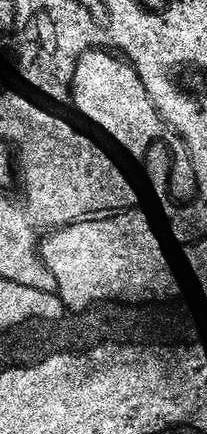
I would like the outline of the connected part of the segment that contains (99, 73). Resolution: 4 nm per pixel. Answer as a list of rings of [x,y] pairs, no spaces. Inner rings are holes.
[[[93,49],[82,53],[82,57],[76,62],[76,67],[70,72],[70,78],[73,89],[80,95],[84,120],[89,124],[92,122],[110,142],[117,143],[124,149],[125,153],[140,166],[141,173],[148,176],[149,189],[156,195],[166,194],[171,187],[172,190],[179,189],[190,175],[189,148],[156,112],[131,62],[111,50]]]

